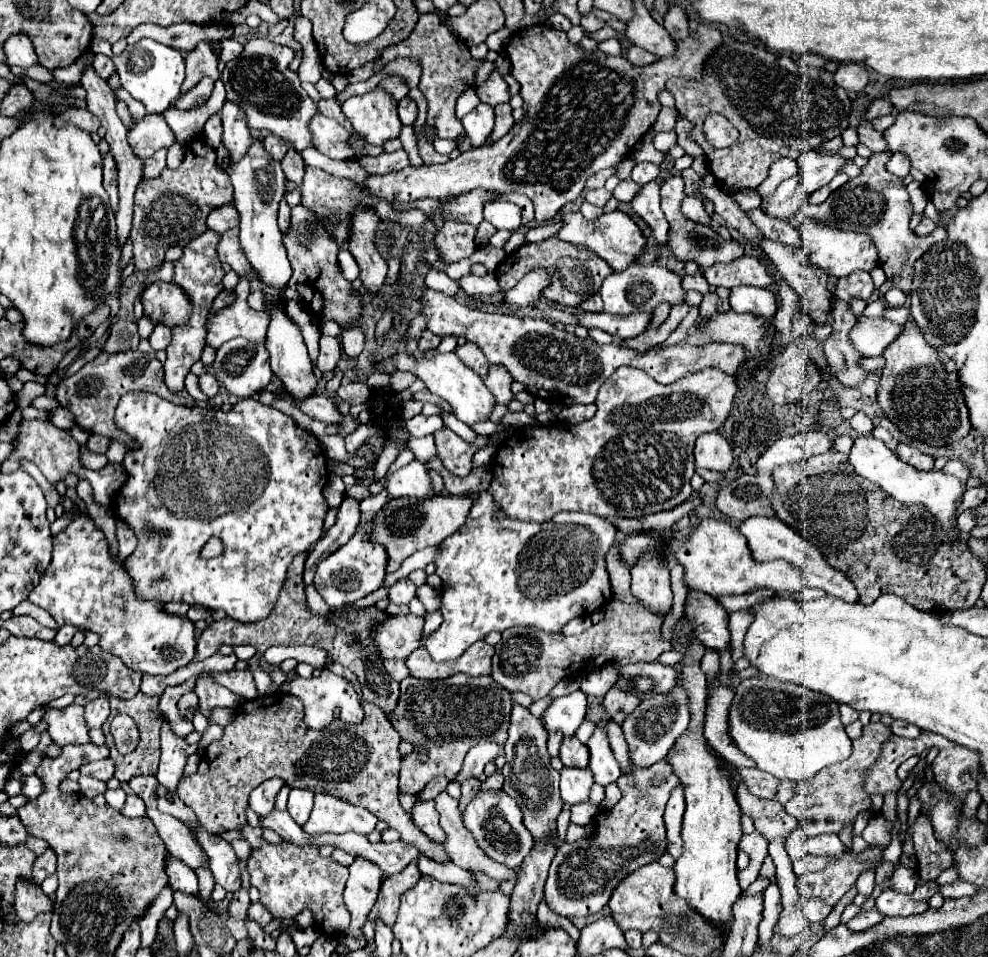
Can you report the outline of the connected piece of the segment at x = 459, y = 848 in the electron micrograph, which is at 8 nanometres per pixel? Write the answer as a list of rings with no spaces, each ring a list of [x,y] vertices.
[[[442,791],[436,799],[436,809],[440,813],[440,825],[446,833],[444,849],[450,853],[450,861],[462,869],[472,871],[484,871],[486,875],[494,877],[496,881],[516,877],[514,871],[510,871],[506,865],[500,865],[486,857],[482,849],[476,845],[472,833],[462,825],[462,817],[458,811],[458,801],[452,799],[446,791]]]

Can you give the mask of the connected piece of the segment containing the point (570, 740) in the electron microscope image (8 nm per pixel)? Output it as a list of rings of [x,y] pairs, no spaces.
[[[564,737],[560,759],[566,767],[588,767],[588,749],[576,737]]]

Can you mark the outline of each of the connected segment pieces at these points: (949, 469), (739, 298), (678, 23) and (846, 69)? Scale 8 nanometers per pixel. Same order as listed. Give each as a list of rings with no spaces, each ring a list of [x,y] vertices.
[[[960,459],[950,461],[950,463],[944,467],[944,471],[946,471],[946,473],[952,473],[952,475],[958,477],[960,481],[966,481],[966,479],[970,477],[970,467],[968,467],[964,461],[960,461]]]
[[[734,287],[730,291],[730,307],[736,313],[756,313],[768,321],[766,327],[766,341],[774,339],[774,331],[770,327],[770,321],[776,313],[776,295],[770,289],[760,287]]]
[[[676,3],[668,9],[664,17],[664,27],[674,39],[684,39],[688,35],[688,15],[682,3]]]
[[[842,63],[838,65],[836,73],[834,73],[834,81],[836,85],[844,87],[846,91],[862,91],[868,83],[868,71],[866,67],[858,65],[858,63]]]

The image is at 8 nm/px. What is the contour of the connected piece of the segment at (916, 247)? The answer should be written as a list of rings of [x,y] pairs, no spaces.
[[[890,151],[884,153],[874,153],[868,159],[868,165],[862,167],[862,173],[854,179],[850,179],[846,185],[836,189],[824,203],[820,205],[804,205],[804,209],[794,215],[792,221],[788,221],[794,227],[800,227],[800,223],[806,219],[806,215],[828,223],[838,229],[850,229],[858,233],[866,233],[872,237],[878,257],[880,257],[880,267],[888,275],[888,281],[880,287],[880,293],[886,293],[890,287],[900,287],[904,293],[910,293],[912,287],[912,277],[914,277],[914,261],[930,249],[936,241],[944,241],[947,232],[943,227],[937,227],[930,235],[918,236],[914,231],[910,231],[910,215],[912,215],[912,205],[910,197],[906,191],[903,180],[892,173],[886,171],[884,163],[892,157]]]

